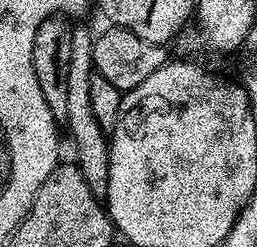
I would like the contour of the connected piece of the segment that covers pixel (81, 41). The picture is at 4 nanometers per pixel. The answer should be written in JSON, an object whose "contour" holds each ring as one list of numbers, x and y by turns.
{"contour":[[75,27,72,31,72,59,68,62,68,114,64,121,65,127,70,127,70,136,78,147,76,163,84,174,84,182,92,190,92,194,102,198,106,195,109,180,110,141,107,129,96,122,96,114,92,111,92,94,88,94,90,77,94,72,94,42,86,28]]}

